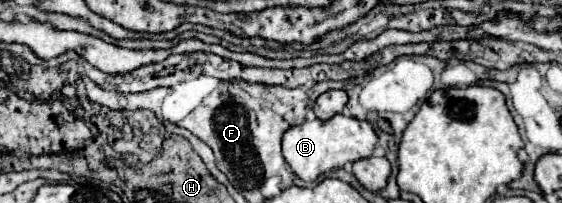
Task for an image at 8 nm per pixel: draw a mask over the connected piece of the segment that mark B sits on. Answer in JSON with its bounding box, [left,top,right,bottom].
[282,114,378,182]

